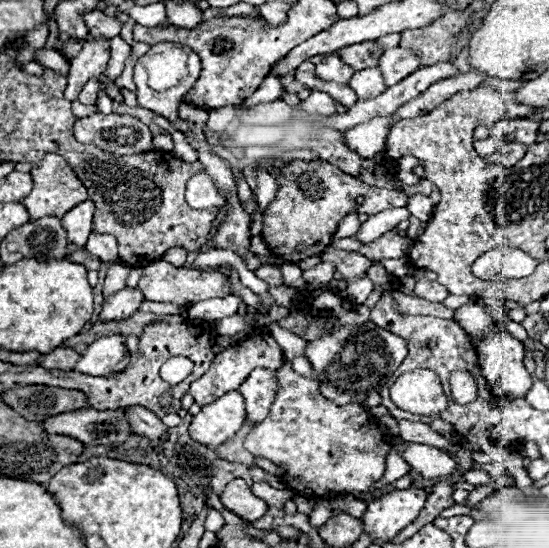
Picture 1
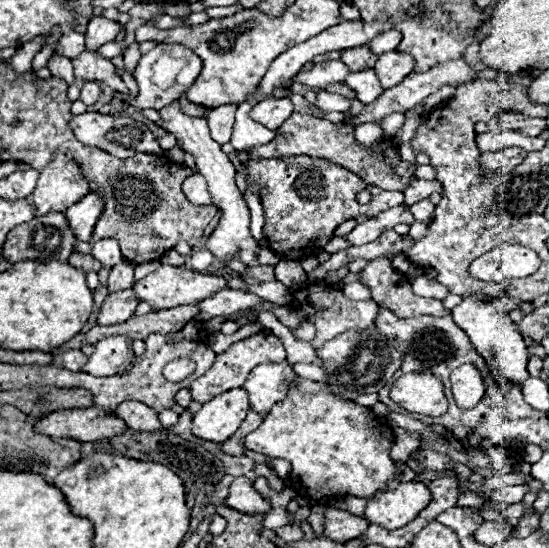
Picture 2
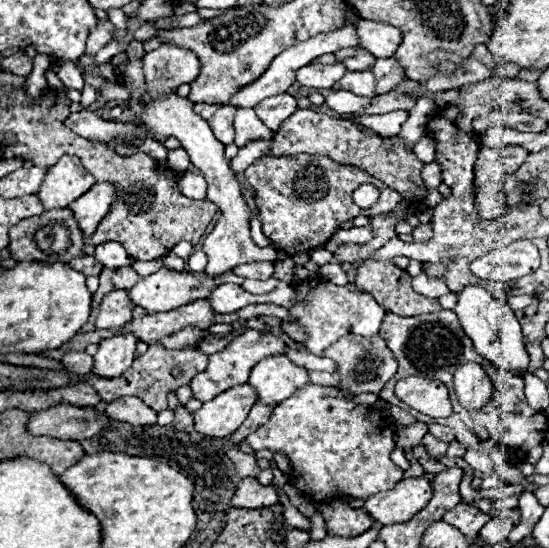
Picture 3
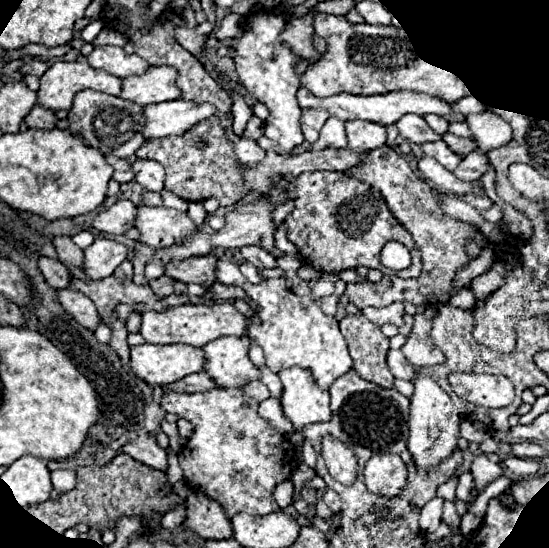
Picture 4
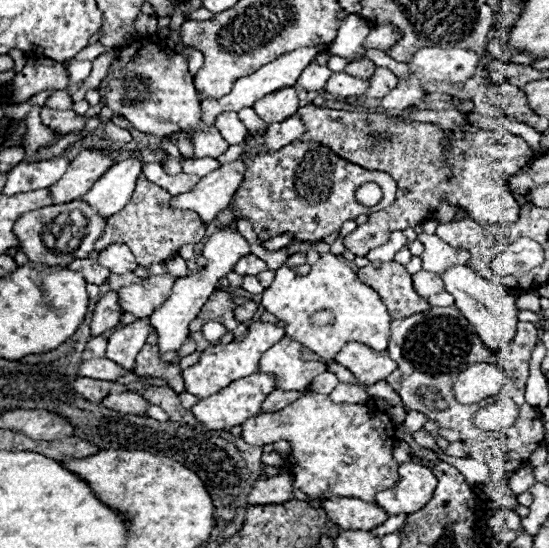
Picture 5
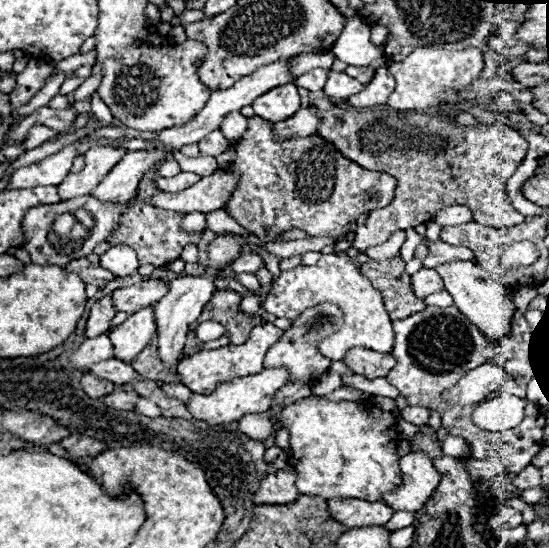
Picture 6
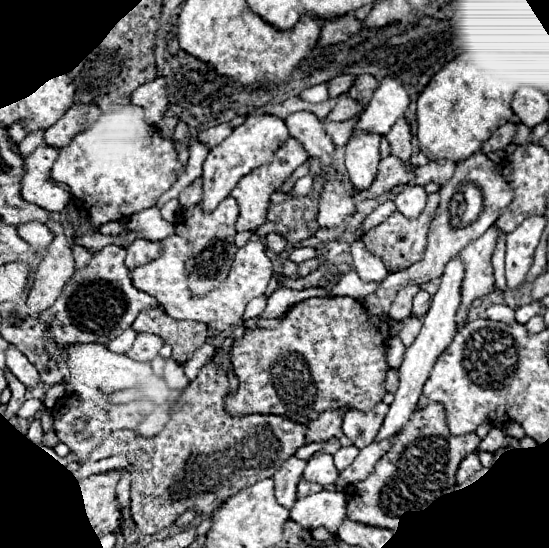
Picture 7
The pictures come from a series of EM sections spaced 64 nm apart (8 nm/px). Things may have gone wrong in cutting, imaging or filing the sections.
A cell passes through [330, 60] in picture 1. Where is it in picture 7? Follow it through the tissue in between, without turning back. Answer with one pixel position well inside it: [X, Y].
[342, 457]

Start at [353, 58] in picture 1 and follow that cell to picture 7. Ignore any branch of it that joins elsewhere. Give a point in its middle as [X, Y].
[304, 488]

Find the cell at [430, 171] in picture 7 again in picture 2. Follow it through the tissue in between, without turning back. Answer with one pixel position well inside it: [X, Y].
[81, 261]

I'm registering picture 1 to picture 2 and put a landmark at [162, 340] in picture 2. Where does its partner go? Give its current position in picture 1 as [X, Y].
[162, 340]

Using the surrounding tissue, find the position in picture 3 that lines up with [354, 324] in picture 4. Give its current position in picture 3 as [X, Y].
[368, 274]

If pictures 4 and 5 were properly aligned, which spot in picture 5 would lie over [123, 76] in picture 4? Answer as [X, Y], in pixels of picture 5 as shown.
[41, 188]

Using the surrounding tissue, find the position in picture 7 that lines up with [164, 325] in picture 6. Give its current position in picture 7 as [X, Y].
[340, 171]

